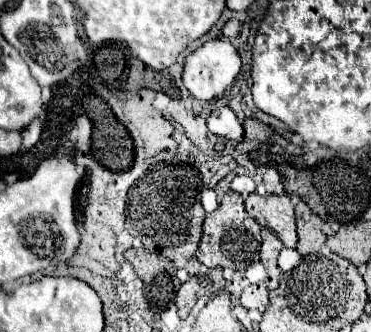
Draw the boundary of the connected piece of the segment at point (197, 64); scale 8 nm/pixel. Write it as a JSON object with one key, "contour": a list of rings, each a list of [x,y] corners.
{"contour":[[[217,37],[217,39],[209,39],[205,41],[199,49],[195,49],[193,53],[189,53],[185,57],[185,65],[183,65],[183,85],[187,87],[187,91],[201,101],[211,101],[215,97],[221,97],[223,91],[235,81],[235,77],[239,75],[241,69],[241,59],[237,49],[225,39],[225,37]]]}

